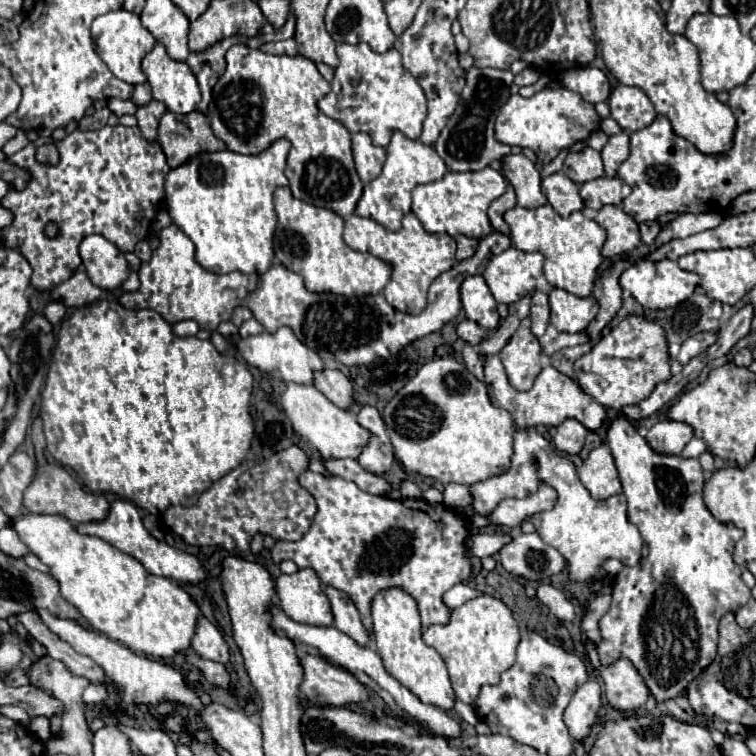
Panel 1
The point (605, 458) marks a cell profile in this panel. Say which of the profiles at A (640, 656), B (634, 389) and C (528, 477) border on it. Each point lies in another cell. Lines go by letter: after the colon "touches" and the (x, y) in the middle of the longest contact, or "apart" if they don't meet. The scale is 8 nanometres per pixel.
A: touches (615, 465)
B: apart
C: touches (588, 490)

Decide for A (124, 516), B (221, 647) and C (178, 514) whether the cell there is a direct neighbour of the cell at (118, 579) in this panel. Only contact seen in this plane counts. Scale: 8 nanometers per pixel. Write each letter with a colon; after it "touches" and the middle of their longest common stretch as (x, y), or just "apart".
A: touches (126, 553)
B: touches (195, 631)
C: apart

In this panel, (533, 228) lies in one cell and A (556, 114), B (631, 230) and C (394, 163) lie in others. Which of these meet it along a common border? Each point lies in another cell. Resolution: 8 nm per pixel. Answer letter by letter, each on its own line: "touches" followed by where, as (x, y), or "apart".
A: apart
B: touches (605, 235)
C: apart

